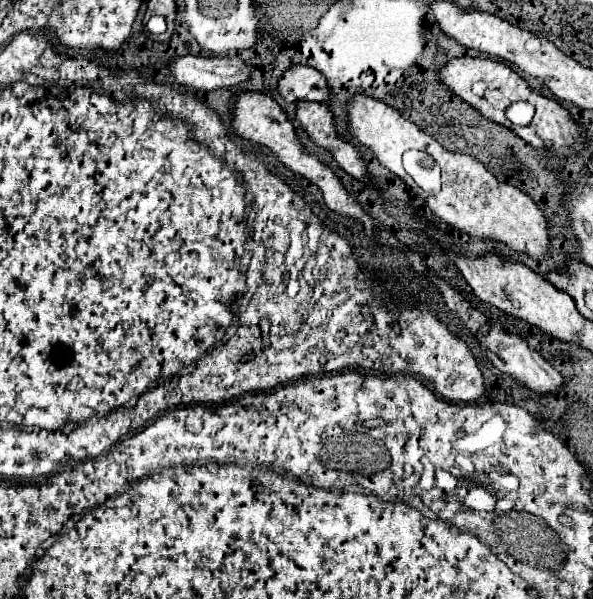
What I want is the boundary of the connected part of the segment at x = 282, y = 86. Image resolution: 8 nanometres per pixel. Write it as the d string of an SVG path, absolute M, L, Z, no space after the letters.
M292 65L286 69L278 81L278 93L286 103L294 103L298 99L322 103L330 99L326 77L322 77L318 69L306 65Z

